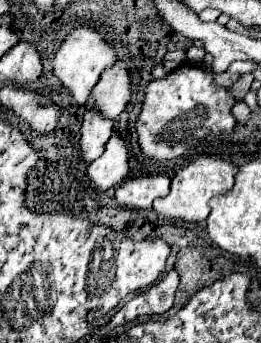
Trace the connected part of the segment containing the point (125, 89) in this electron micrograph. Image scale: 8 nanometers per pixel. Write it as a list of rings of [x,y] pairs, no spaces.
[[[118,61],[112,67],[108,67],[108,71],[104,71],[86,103],[86,109],[96,107],[104,117],[116,119],[130,103],[130,95],[132,95],[130,71],[124,63]]]

